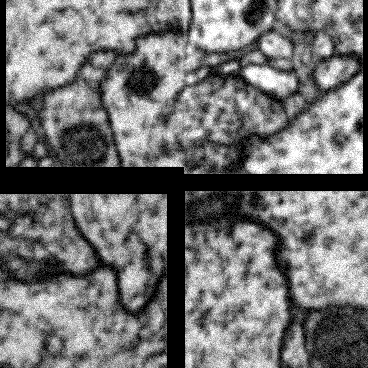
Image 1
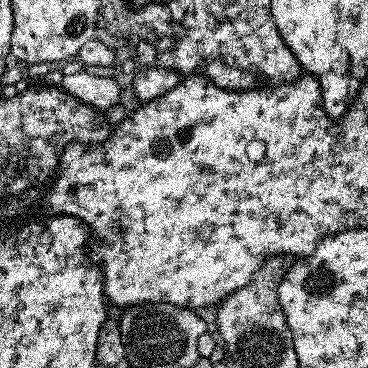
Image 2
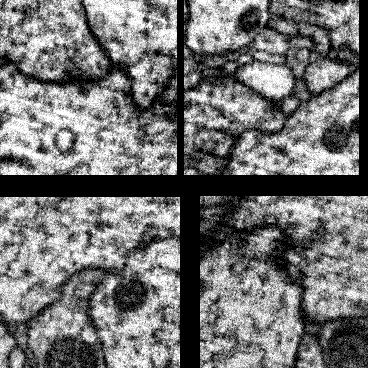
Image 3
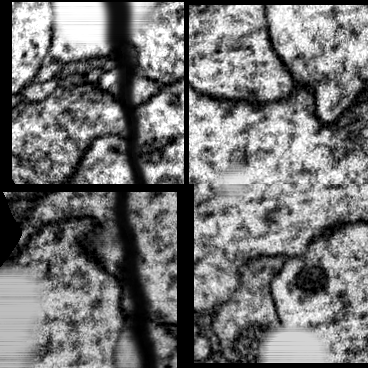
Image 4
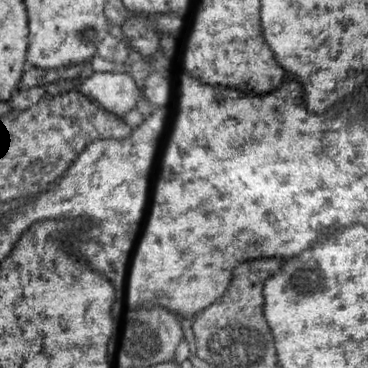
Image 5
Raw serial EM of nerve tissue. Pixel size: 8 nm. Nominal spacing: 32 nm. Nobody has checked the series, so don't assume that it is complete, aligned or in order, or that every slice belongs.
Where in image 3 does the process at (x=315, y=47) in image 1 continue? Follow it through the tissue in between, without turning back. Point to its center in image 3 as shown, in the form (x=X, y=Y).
(x=321, y=43)

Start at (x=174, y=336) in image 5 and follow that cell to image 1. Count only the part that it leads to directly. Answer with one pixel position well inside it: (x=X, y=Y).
(x=346, y=342)

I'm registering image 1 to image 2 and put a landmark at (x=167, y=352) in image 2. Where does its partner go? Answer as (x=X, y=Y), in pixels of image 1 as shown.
(x=351, y=358)

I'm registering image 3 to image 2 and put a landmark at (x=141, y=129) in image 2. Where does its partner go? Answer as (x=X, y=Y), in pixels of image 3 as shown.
(x=315, y=120)

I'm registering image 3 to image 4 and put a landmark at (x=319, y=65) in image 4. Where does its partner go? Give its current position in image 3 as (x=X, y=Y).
(x=132, y=50)

